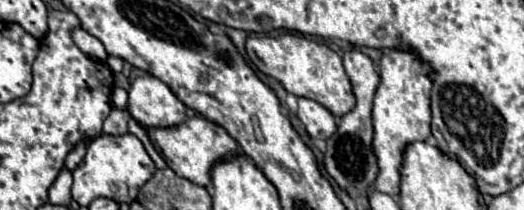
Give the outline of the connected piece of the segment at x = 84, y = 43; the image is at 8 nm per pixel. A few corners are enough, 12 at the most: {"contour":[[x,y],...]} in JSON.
{"contour":[[75,29],[73,39],[91,59],[105,61],[105,47],[85,29]]}

